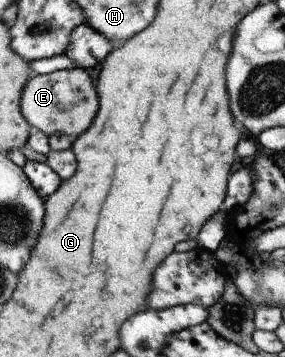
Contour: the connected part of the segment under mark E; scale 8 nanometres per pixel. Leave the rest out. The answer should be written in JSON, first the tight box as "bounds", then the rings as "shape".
{"bounds":[19,67,97,139],"shape":[[[75,67],[74,69],[63,69],[46,75],[29,77],[22,88],[19,106],[23,118],[33,130],[44,132],[47,136],[53,133],[63,133],[73,139],[91,124],[91,120],[97,112],[97,96],[95,96],[95,88],[93,88],[85,69]]]}

